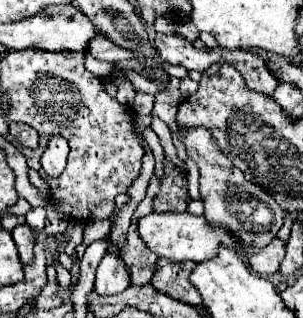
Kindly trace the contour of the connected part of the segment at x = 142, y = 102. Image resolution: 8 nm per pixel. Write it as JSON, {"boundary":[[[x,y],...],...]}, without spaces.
{"boundary":[[[142,92],[136,94],[134,104],[132,104],[132,108],[134,108],[136,114],[150,114],[152,112],[152,106],[154,106],[154,96],[142,94]]]}

